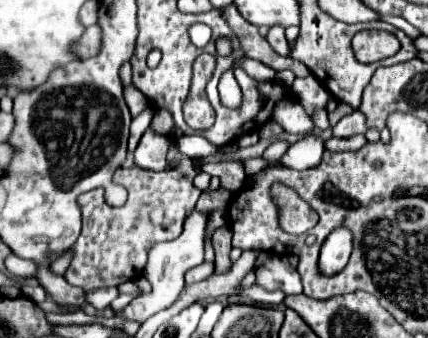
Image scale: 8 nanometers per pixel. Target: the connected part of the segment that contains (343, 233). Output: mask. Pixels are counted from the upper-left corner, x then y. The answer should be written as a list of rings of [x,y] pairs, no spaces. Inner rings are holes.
[[[349,228],[333,230],[333,234],[329,234],[321,246],[319,270],[323,270],[323,274],[337,274],[349,262],[351,250],[353,250],[353,236]]]

